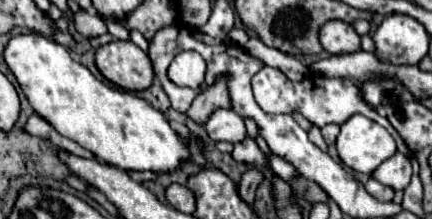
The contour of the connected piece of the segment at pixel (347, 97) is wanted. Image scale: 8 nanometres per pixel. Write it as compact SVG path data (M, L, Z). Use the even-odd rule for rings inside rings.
M263 65L255 75L253 75L253 93L255 93L255 101L259 103L259 107L265 111L265 113L295 113L299 111L303 117L307 117L313 125L317 127L323 127L327 123L345 123L349 117L361 113L365 117L375 121L385 129L389 129L389 133L393 135L393 138L397 145L398 151L403 151L405 155L409 155L409 149L407 145L393 127L389 125L389 121L385 117L381 117L377 111L363 99L363 93L359 91L359 87L349 81L349 79L339 79L339 77L331 77L331 79L325 79L321 75L309 75L307 79L299 81L299 83L293 83L289 81L279 69L275 67L269 67L269 65Z

